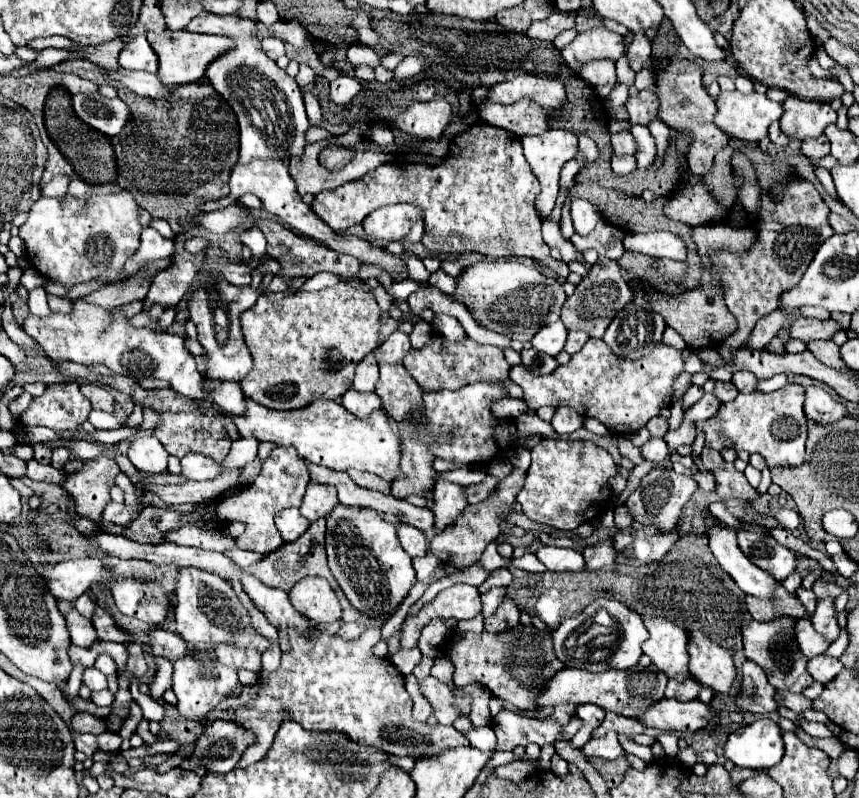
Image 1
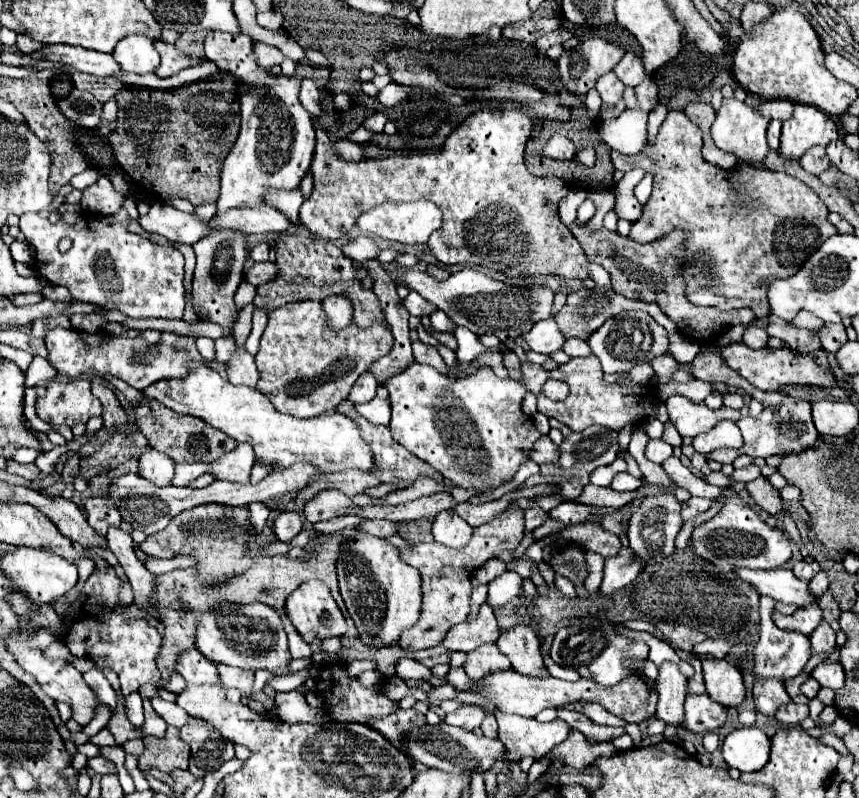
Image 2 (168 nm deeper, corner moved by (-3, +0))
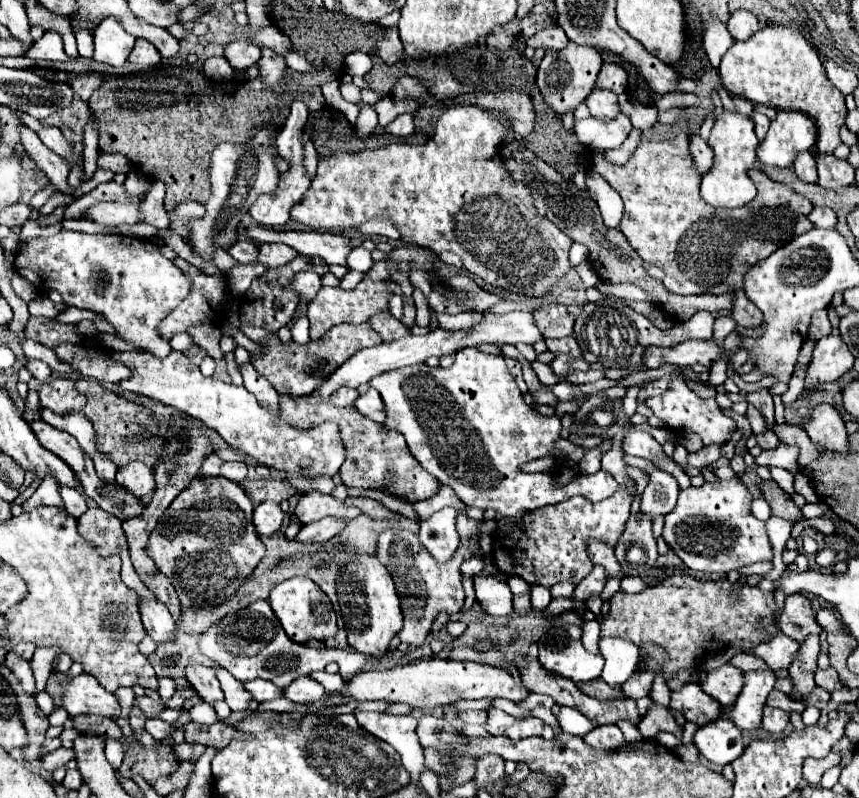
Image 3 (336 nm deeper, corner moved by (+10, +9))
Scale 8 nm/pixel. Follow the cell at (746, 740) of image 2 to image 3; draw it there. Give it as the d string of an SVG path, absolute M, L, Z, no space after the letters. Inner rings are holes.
M717 719L715 723L699 727L693 745L715 765L733 763L745 749L741 731L729 719Z

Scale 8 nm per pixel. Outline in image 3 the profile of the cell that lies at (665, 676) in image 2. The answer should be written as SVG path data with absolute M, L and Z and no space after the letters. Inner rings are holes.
M653 703L653 707L647 711L647 715L641 719L641 723L637 727L639 727L641 735L645 735L645 737L653 737L659 731L673 733L677 739L681 739L681 735L683 735L683 727L677 725L671 711L657 703Z

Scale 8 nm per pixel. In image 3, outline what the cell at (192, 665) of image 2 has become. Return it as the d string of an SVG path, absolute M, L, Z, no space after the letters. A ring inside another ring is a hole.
M203 665L187 667L187 681L193 685L193 689L197 691L197 695L203 701L207 701L207 703L223 701L223 691L215 677L215 669L209 669Z

